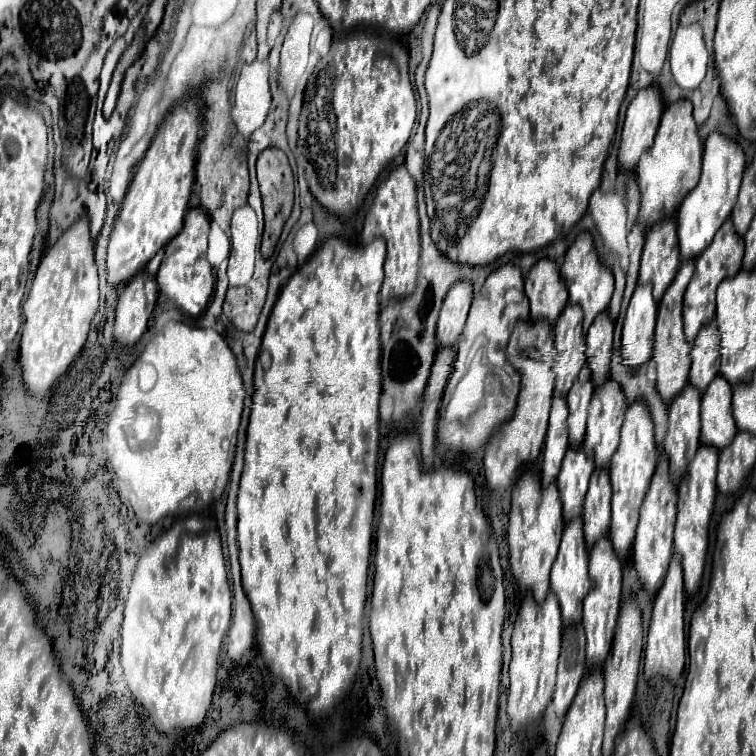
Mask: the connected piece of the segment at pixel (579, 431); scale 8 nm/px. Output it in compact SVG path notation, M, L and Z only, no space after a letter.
M585 363L585 367L579 371L577 383L569 389L567 405L569 405L569 441L573 447L583 443L585 437L585 421L587 421L587 405L593 395L593 381L591 371Z

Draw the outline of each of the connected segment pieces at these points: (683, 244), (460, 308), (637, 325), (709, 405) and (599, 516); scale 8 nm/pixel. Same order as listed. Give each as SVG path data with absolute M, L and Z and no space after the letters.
M719 131L709 133L703 145L703 167L699 183L695 185L695 189L687 193L677 211L677 237L683 261L697 257L713 241L723 221L731 215L731 209L737 201L743 171L745 171L743 151L735 143L727 141Z
M457 281L449 295L443 299L441 315L437 321L437 343L439 347L451 347L463 331L469 305L473 299L473 287L469 281Z
M637 285L623 321L623 337L621 337L623 365L637 367L649 361L653 351L655 319L657 319L657 303L649 287Z
M717 375L705 389L701 401L701 445L727 447L737 433L731 415L731 385Z
M595 469L589 481L589 491L585 495L585 511L583 511L585 539L589 549L609 529L609 519L611 519L609 501L611 501L609 471Z

